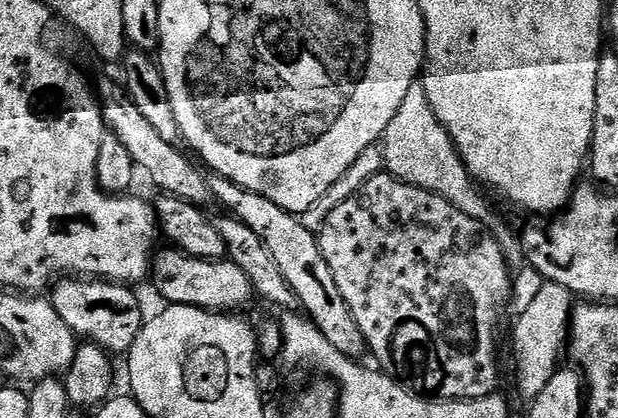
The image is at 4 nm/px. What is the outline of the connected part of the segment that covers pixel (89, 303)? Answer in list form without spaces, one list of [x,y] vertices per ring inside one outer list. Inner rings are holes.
[[[63,278],[53,285],[48,299],[75,337],[99,344],[111,354],[129,353],[143,326],[135,289],[117,282],[97,278]]]

